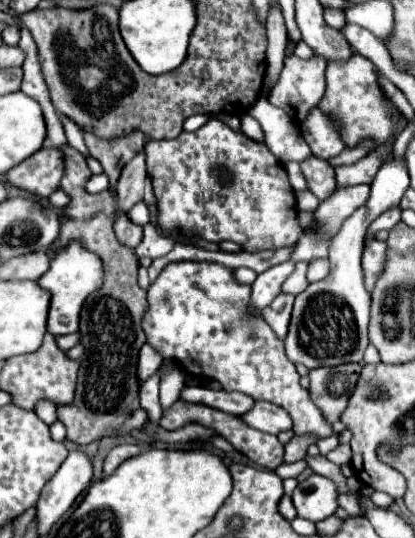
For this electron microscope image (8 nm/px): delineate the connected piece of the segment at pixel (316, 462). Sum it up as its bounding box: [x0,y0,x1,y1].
[303,454,347,494]

